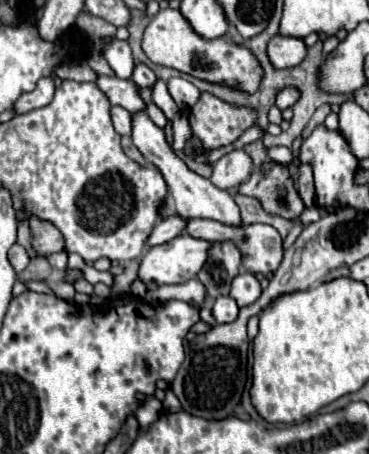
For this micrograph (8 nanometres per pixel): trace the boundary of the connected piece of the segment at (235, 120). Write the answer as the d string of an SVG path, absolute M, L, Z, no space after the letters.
M202 94L188 110L188 118L194 136L210 152L236 142L244 130L254 126L256 114L248 108L230 106L212 94Z

